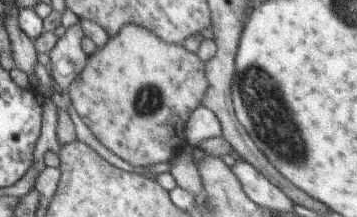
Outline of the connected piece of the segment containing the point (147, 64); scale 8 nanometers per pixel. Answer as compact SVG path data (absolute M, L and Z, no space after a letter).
M131 24L89 56L85 69L69 82L67 92L75 112L93 136L134 168L141 168L169 162L184 148L184 125L193 110L202 105L207 88L204 63L196 54L188 52L182 44L163 43L150 31Z

